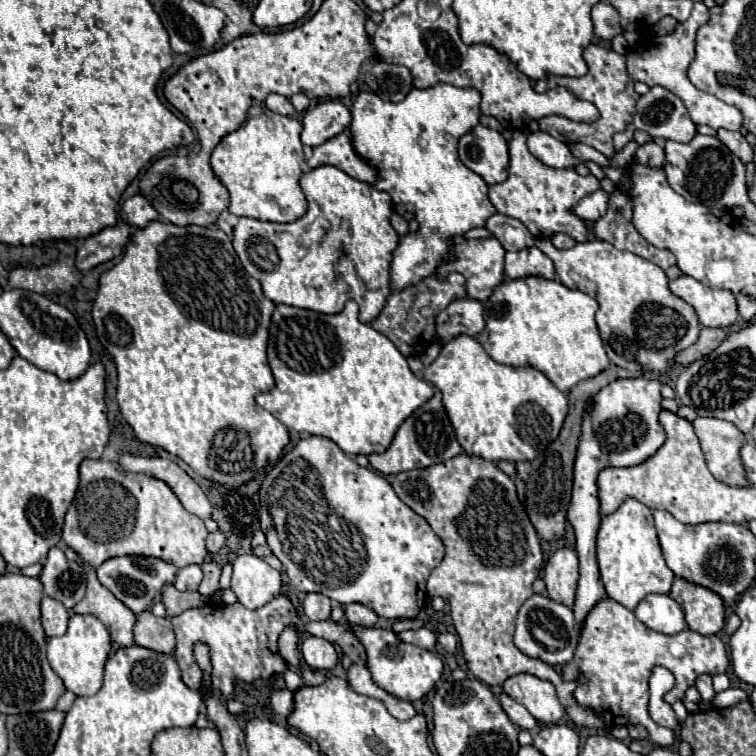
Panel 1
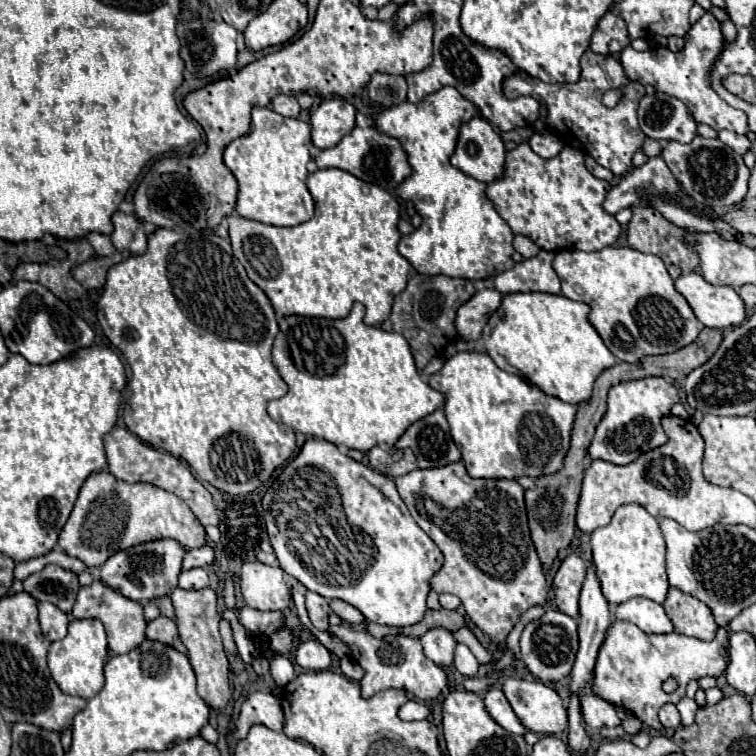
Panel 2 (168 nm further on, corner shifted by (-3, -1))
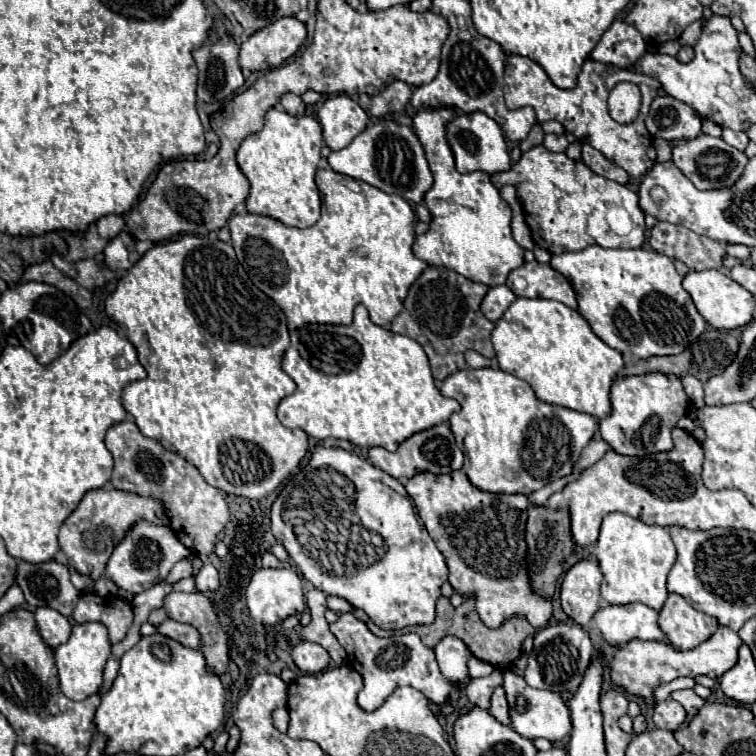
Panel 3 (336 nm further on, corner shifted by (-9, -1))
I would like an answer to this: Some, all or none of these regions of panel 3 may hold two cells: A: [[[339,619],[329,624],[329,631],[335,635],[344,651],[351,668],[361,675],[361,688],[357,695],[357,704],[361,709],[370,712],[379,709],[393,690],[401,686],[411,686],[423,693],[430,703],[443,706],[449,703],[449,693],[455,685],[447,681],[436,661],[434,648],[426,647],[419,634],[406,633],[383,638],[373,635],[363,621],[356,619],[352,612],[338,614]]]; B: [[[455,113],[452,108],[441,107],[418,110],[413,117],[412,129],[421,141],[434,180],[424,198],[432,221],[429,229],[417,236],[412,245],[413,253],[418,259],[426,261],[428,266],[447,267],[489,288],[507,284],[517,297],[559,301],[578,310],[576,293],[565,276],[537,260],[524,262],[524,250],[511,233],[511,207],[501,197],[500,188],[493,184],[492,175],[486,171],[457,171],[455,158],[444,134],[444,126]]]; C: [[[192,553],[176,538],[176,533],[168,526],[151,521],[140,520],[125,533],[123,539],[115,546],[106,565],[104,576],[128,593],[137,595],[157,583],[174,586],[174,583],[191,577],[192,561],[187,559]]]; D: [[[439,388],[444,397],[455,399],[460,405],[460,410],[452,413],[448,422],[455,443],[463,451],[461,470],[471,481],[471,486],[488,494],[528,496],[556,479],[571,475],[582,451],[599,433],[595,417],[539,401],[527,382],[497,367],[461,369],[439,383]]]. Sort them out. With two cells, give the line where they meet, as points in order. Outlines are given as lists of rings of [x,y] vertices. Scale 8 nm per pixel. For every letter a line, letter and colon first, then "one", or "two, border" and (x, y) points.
A: one
B: two, border (523, 261), (508, 273), (506, 283)
C: two, border (186, 558), (182, 558), (167, 573), (162, 582)
D: one

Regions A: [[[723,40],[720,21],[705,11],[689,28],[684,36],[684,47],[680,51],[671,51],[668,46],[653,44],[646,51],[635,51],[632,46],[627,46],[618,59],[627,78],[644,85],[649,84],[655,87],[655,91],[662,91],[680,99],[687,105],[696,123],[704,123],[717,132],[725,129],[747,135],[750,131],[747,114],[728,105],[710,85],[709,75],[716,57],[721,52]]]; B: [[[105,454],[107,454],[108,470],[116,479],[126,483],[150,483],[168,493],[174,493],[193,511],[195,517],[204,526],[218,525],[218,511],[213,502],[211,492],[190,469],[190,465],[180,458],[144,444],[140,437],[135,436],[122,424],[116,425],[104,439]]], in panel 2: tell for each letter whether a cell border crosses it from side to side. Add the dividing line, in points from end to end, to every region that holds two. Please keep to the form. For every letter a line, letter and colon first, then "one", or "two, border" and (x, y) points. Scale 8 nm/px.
A: one
B: one

